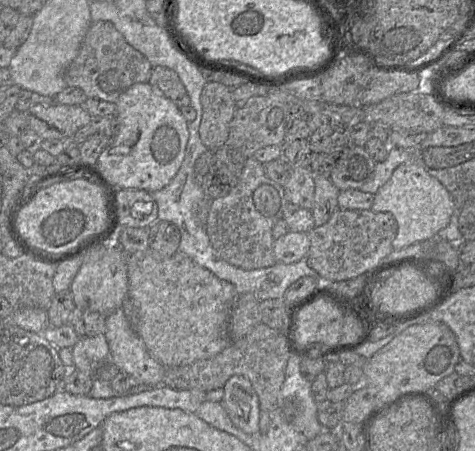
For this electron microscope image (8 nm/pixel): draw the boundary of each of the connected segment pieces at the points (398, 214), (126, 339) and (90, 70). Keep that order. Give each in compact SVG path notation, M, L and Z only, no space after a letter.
M415 161L399 165L388 181L374 194L371 209L392 219L396 227L393 251L399 251L411 244L436 239L455 213L455 203L447 189Z
M122 308L106 316L105 326L103 335L109 347L109 361L119 370L130 375L137 384L145 384L150 387L163 385L166 367L148 353L142 339L136 333Z
M109 21L92 22L75 59L64 73L67 86L80 88L87 98L115 103L131 85L148 82L153 66Z

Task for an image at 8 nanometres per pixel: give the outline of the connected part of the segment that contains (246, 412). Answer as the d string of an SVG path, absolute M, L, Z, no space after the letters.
M234 375L225 383L221 401L232 423L247 434L259 432L260 404L251 382Z

